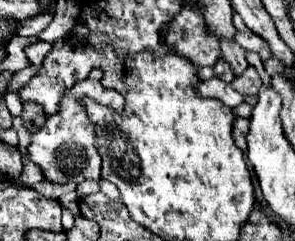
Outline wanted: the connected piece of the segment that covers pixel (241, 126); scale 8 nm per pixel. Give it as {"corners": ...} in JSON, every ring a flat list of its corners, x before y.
{"corners":[[235,116,235,122,233,122,233,138,235,138,235,144,237,144,241,150,247,148,247,142,245,142,247,132,249,132,249,118]]}

